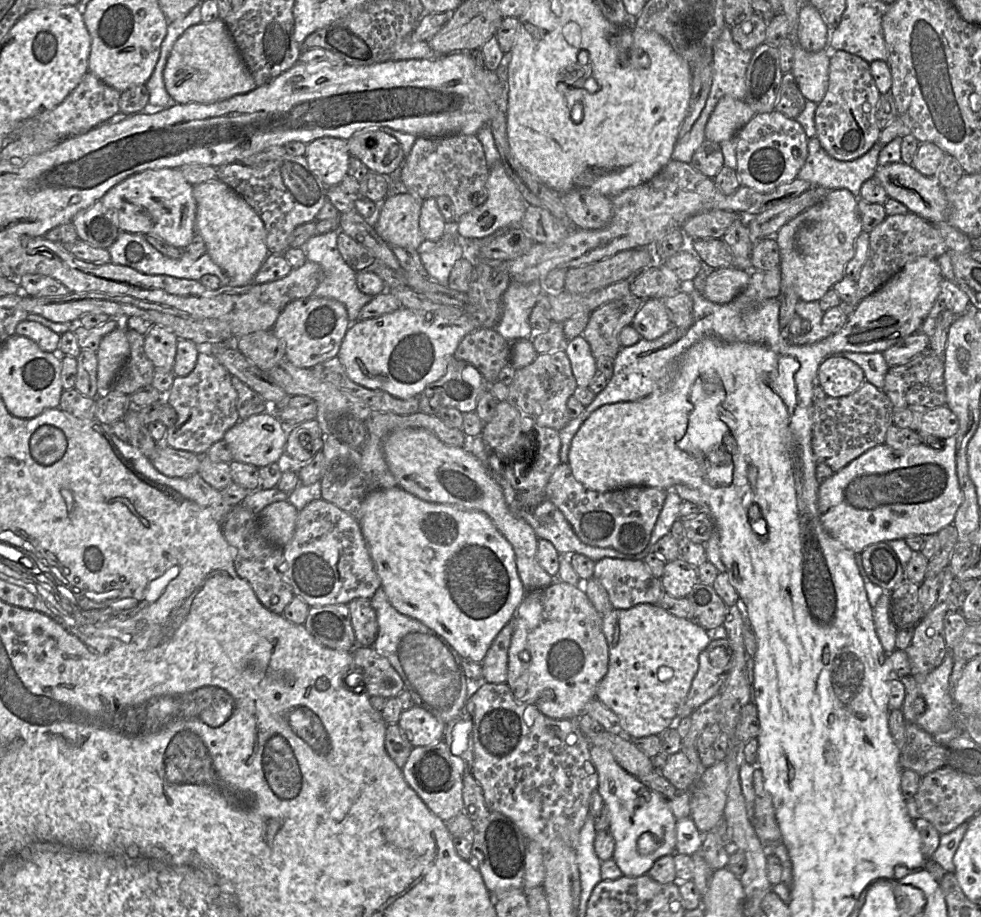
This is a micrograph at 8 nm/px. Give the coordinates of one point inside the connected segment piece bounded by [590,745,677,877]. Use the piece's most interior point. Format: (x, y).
(633, 808)

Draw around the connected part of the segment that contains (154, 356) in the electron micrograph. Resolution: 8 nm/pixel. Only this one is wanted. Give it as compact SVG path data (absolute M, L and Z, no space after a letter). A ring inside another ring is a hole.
M153 324L144 335L144 350L156 370L172 371L175 356L177 337L166 328Z

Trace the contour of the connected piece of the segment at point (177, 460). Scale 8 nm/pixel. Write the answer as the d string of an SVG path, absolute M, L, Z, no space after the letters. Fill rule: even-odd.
M158 443L149 459L160 473L168 477L189 477L198 473L200 466L200 456L173 449L164 443Z

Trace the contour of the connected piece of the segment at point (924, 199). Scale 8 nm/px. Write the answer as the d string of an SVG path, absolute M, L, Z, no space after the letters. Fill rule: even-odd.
M903 161L878 166L875 175L890 198L903 203L914 214L917 214L930 223L948 222L949 205L943 189L934 178L919 173L911 164Z

